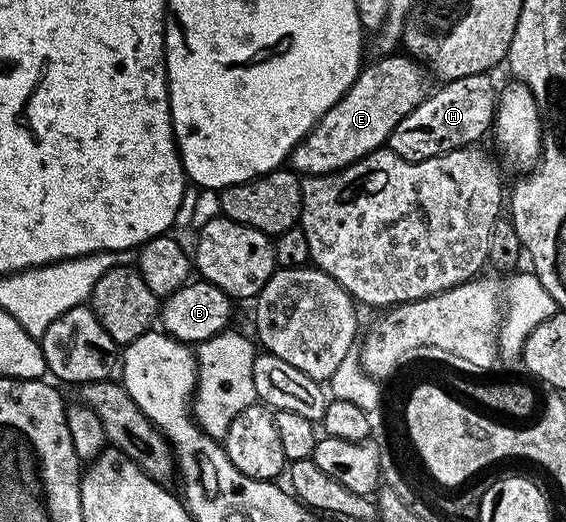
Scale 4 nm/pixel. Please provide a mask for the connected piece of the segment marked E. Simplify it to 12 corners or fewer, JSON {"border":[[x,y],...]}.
{"border":[[364,65],[291,151],[303,176],[380,149],[423,101],[424,67]]}

